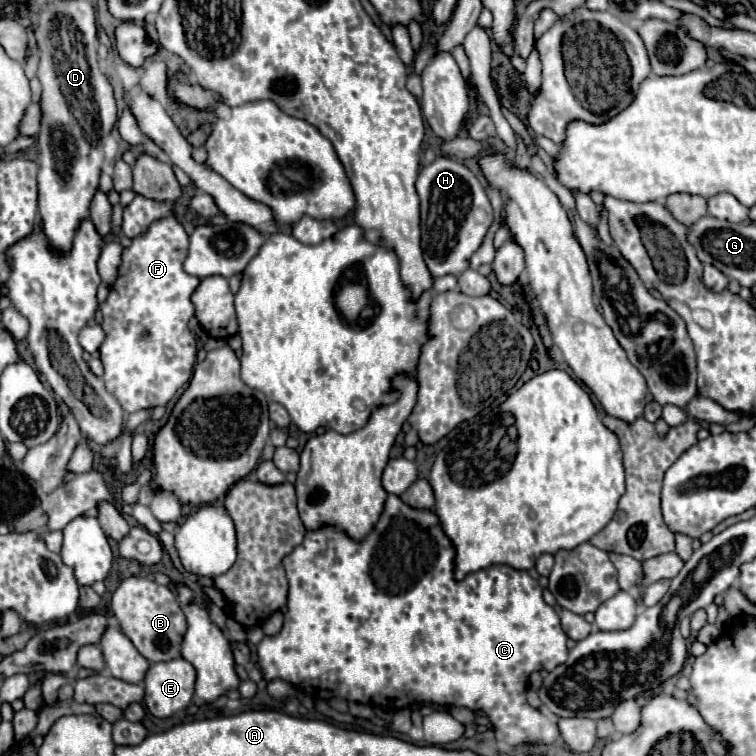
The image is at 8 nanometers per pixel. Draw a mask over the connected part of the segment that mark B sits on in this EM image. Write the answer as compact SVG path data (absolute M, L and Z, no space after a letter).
M130 576L122 580L118 590L114 592L112 612L120 624L122 634L128 636L128 640L150 664L180 658L180 648L188 630L188 622L182 606L176 600L176 592L172 592L168 586L162 586L148 578Z

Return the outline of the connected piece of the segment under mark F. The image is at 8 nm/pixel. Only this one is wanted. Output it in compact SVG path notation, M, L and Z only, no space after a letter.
M172 216L172 220L156 220L144 236L132 240L130 248L122 252L122 264L118 268L118 278L110 288L108 300L102 304L102 324L106 330L106 340L100 346L100 360L104 362L104 384L108 392L118 400L126 414L140 408L166 406L180 388L184 388L192 376L196 364L196 338L188 330L188 320L194 316L190 302L200 278L184 270L184 260L188 254L188 234L182 224Z

